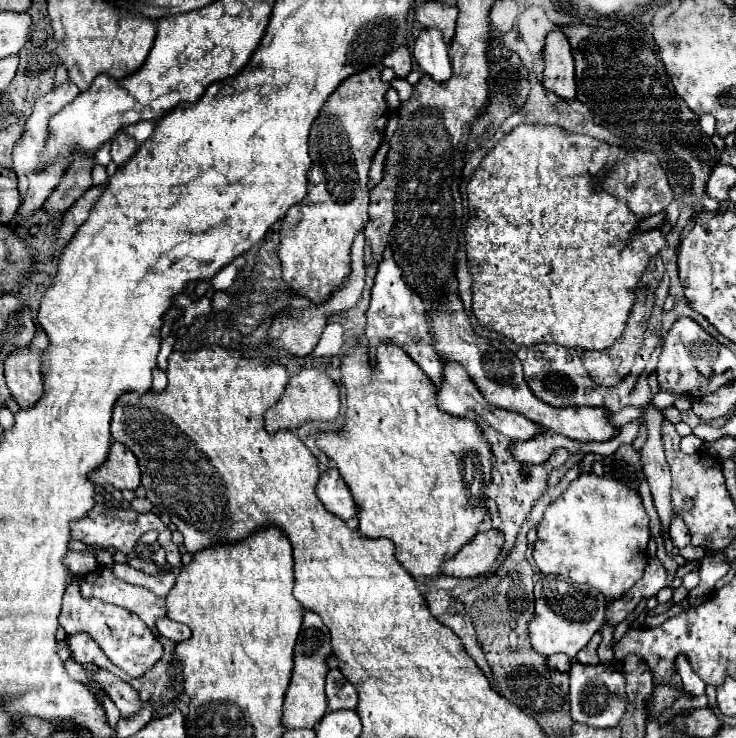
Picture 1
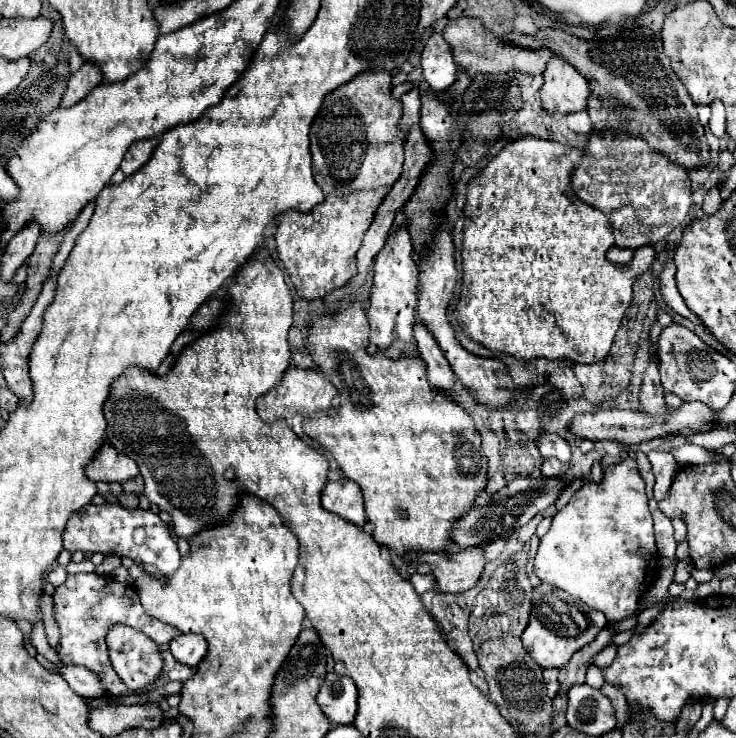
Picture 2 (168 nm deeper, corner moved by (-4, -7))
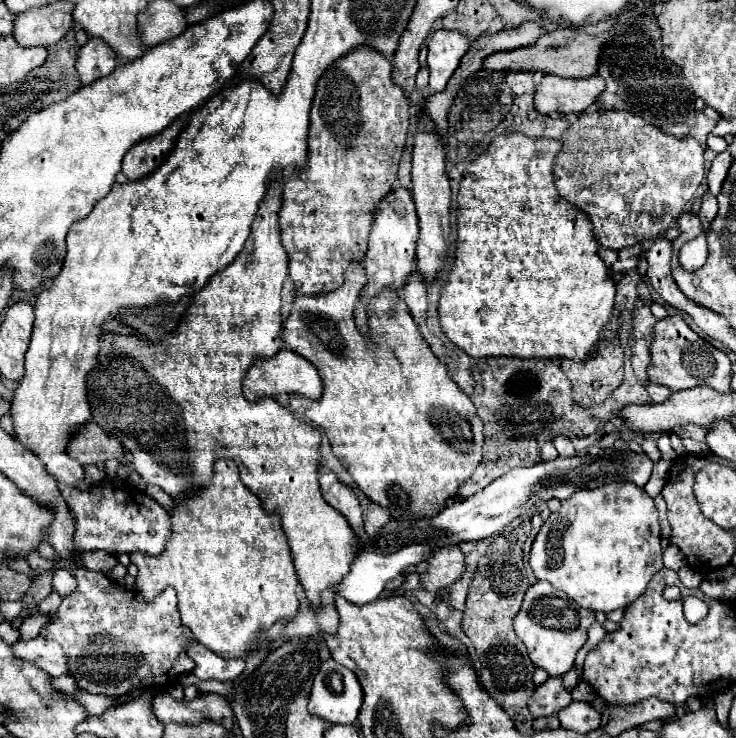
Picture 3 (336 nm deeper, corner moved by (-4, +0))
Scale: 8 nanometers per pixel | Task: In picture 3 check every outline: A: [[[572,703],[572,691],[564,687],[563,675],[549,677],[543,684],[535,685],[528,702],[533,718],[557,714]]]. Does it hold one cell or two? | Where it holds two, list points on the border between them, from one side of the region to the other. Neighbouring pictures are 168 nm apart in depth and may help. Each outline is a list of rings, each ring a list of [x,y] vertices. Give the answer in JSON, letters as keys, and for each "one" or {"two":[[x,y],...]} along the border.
{"A":"one"}

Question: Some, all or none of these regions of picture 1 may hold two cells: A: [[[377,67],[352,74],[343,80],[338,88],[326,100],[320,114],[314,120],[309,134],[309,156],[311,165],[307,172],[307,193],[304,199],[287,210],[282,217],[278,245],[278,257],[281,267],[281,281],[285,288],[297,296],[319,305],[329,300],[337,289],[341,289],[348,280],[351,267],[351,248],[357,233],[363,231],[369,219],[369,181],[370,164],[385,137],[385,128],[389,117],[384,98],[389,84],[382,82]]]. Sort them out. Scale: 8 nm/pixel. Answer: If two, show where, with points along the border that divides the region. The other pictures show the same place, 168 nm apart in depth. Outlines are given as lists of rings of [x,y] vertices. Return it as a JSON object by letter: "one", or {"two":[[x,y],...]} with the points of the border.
{"A":"one"}

